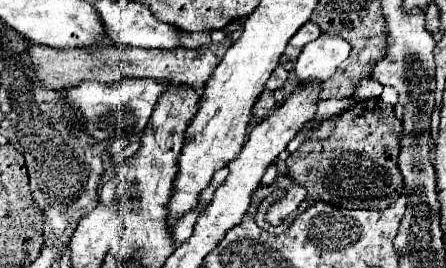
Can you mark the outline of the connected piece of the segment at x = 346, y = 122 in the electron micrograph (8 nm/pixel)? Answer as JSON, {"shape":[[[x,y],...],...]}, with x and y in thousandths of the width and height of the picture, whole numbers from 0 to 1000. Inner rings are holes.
{"shape":[[[852,366],[798,381],[776,418],[753,433],[753,485],[726,515],[695,515],[673,537],[664,575],[641,590],[646,657],[686,701],[686,746],[655,799],[673,799],[704,754],[735,754],[762,776],[834,776],[861,784],[906,709],[888,590],[897,567],[901,455],[883,433],[883,403]]]}

